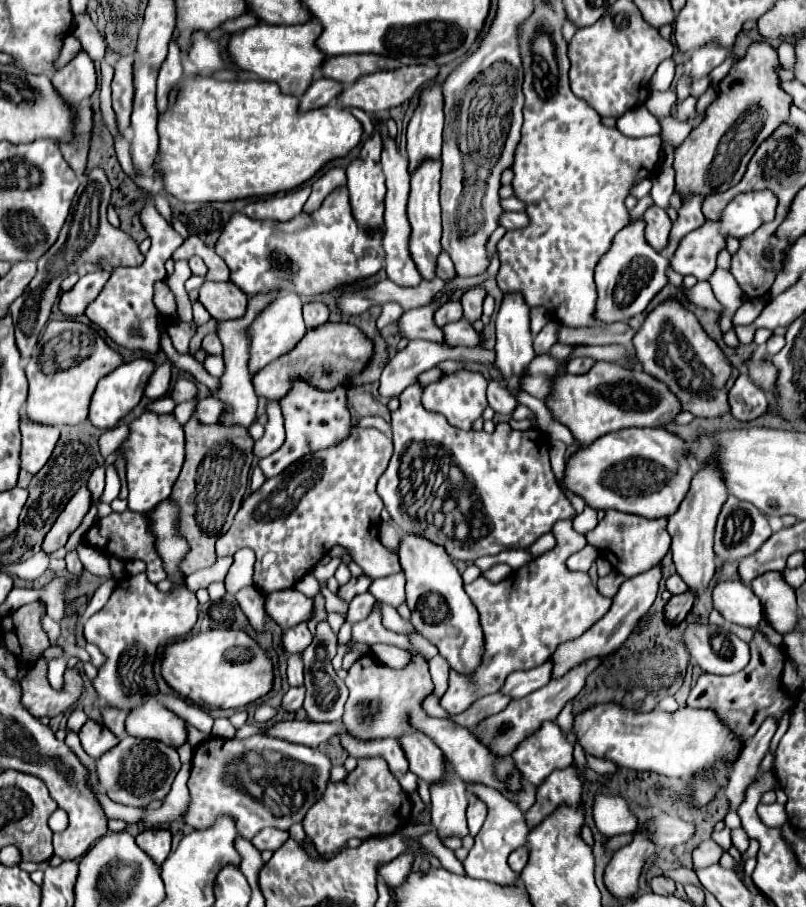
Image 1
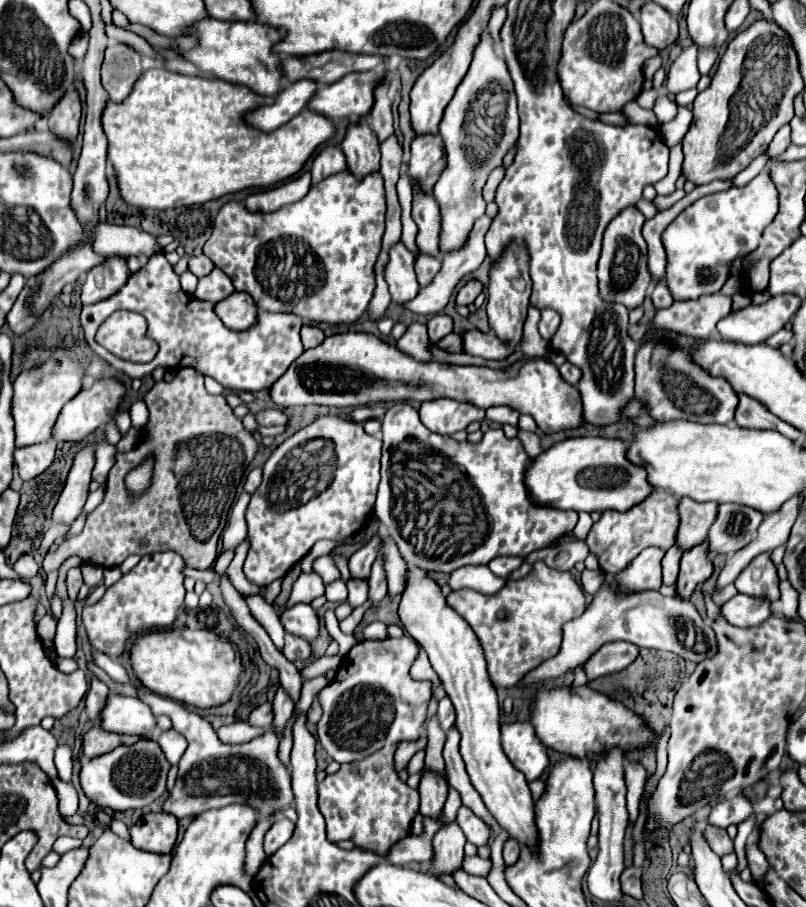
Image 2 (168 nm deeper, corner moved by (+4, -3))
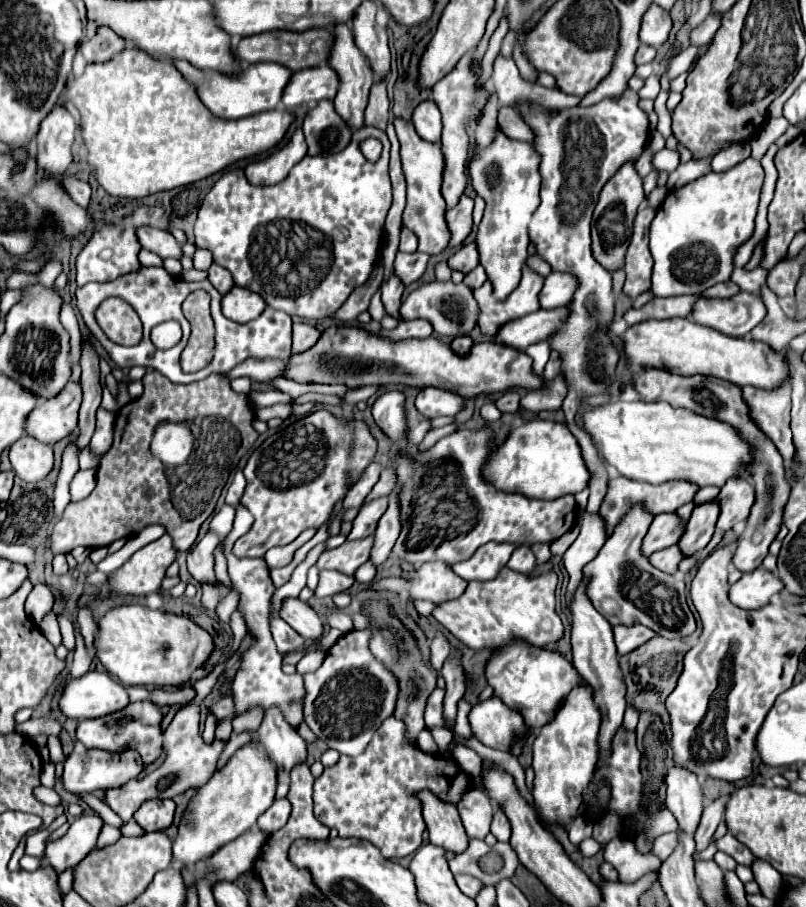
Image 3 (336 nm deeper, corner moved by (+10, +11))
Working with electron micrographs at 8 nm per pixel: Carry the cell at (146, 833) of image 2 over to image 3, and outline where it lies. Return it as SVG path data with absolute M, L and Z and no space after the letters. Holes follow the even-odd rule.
M152 799L142 803L142 807L134 813L134 819L144 831L164 831L172 825L174 809L176 805L172 799Z

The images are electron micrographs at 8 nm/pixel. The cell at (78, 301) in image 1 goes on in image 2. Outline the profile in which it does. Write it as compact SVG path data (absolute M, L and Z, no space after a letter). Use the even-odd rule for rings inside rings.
M114 255L92 267L82 283L82 303L96 303L112 297L128 281L130 271L124 257Z

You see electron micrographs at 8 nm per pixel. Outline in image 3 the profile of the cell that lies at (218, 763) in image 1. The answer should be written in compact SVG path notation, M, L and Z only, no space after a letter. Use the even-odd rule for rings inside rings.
M186 705L180 709L168 729L164 731L164 751L166 751L166 761L152 771L146 777L132 779L128 785L120 789L108 789L106 791L106 803L122 821L130 821L132 815L138 811L138 807L144 801L150 799L172 799L176 795L182 795L188 789L198 789L210 777L216 773L216 763L224 751L228 741L214 739L212 743L206 743L200 735L200 707L198 705Z

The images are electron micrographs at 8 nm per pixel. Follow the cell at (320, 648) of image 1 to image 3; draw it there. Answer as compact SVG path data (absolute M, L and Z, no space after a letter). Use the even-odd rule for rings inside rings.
M222 545L216 549L216 577L228 587L228 589L232 589L232 585L230 585L230 577L228 577L228 573L226 573L226 559L224 559L224 555L222 555Z

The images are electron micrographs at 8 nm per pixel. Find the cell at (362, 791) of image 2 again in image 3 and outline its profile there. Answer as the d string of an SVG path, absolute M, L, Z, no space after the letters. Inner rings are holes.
M388 717L376 735L372 737L370 745L366 751L358 757L346 757L340 755L338 763L332 767L326 767L322 775L314 783L314 815L320 819L330 829L338 829L340 837L356 837L356 839L366 839L372 845L376 845L384 857L388 859L398 859L414 853L422 845L422 833L426 829L424 819L422 819L422 805L416 799L416 793L422 789L430 789L436 793L442 801L448 803L458 803L460 795L468 791L468 775L450 761L444 761L438 755L428 755L420 751L414 745L404 745L404 723Z

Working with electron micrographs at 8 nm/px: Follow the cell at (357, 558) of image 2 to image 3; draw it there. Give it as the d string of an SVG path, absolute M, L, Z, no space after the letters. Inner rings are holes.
M380 497L368 505L362 505L360 513L352 521L352 533L348 535L348 541L356 541L356 539L372 535L376 531L378 519L384 515L386 507L388 507L388 497Z

